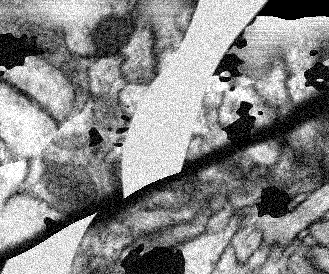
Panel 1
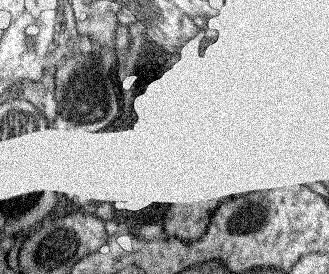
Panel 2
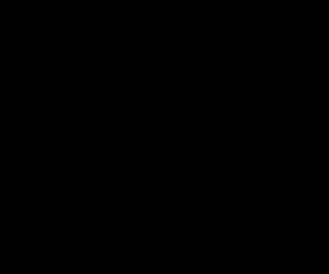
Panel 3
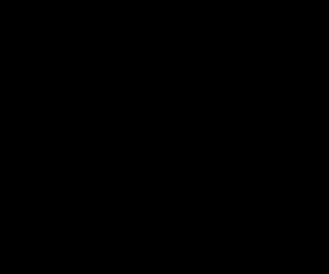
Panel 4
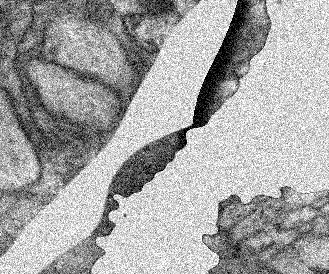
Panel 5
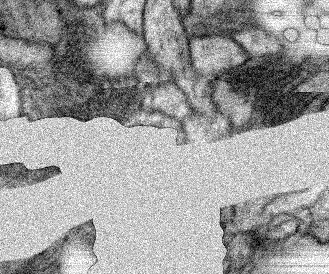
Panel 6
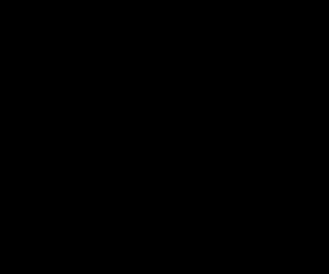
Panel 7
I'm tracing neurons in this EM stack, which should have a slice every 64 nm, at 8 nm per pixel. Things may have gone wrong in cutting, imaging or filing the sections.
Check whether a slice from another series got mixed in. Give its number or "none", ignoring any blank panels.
2

